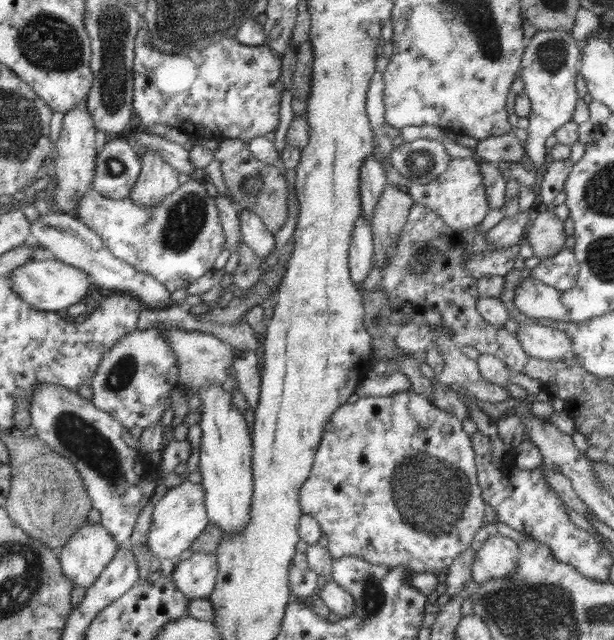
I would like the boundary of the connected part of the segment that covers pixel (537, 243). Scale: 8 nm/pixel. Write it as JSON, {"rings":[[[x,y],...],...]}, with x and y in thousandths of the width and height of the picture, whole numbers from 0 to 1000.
{"rings":[[[888,328],[873,336],[853,364],[868,398],[878,403],[899,402],[915,389],[920,373],[915,355],[917,348],[906,341],[902,331]]]}

